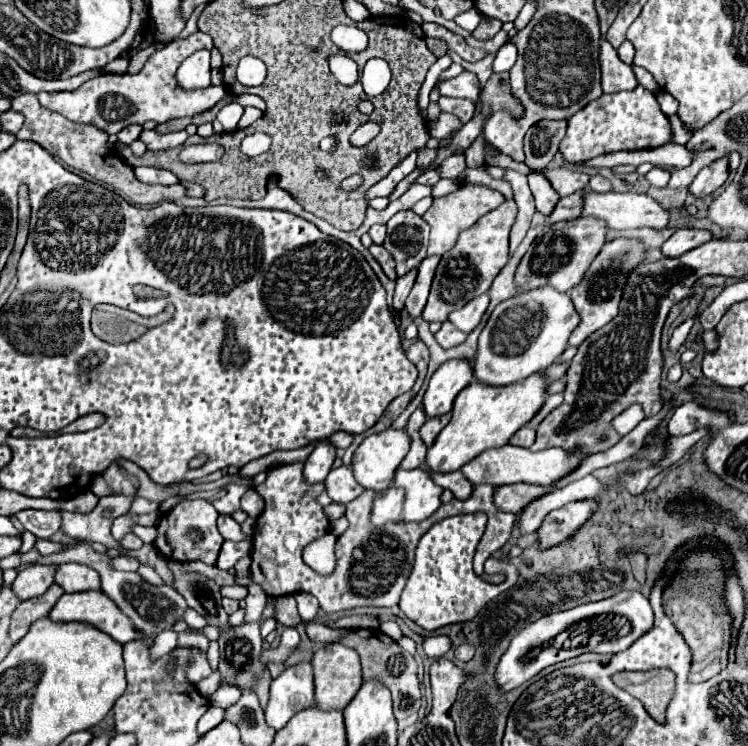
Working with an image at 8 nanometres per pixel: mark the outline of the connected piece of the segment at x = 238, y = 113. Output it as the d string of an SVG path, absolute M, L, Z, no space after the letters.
M229 104L229 106L225 106L219 114L217 114L217 118L219 118L219 122L223 124L223 128L225 128L225 132L233 132L235 128L237 128L237 122L241 120L241 116L243 116L243 106L239 106L239 104Z

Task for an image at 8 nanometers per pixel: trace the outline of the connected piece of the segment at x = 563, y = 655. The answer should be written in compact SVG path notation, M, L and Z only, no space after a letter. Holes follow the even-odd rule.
M623 590L611 598L581 604L565 612L555 612L539 618L537 622L525 626L509 644L507 652L501 656L495 670L495 686L501 692L511 692L519 688L523 682L537 676L543 668L553 666L557 662L575 658L581 652L601 652L601 654L617 654L627 650L643 632L647 632L653 624L653 610L649 600L635 590ZM621 620L629 622L629 630L621 630Z

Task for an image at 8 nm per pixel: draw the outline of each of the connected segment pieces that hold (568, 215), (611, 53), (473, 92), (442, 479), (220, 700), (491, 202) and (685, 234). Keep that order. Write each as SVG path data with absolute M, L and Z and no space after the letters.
M579 190L571 196L565 196L559 200L559 204L555 206L555 212L551 212L549 220L551 222L559 222L559 220L571 220L571 218L579 218L583 212L583 196L585 190Z
M605 40L599 54L601 74L603 74L603 92L615 94L621 90L633 90L639 82L633 74L633 68L623 64L615 52L615 48Z
M463 72L461 76L441 82L439 86L441 96L451 96L451 98L469 98L473 102L477 102L479 96L479 84L477 84L477 76L471 72Z
M461 470L451 472L451 474L431 474L431 478L433 478L439 486L453 490L455 498L459 498L459 500L467 500L467 498L471 496L471 484L469 484L469 480L463 476Z
M221 686L221 688L211 696L211 704L227 710L227 708L233 706L239 698L241 698L241 690L239 690L237 686Z
M463 182L459 190L447 194L447 196L441 196L441 198L435 198L431 208L427 210L427 214L423 216L423 220L429 224L431 228L431 238L429 238L429 250L427 254L437 254L437 256L443 256L445 252L449 252L459 234L467 228L471 228L483 214L495 210L499 204L503 204L505 198L503 194L497 194L496 190L491 190L483 184L467 184Z
M687 228L687 230L677 230L663 246L661 246L661 254L665 258L675 258L675 256L683 256L685 252L689 252L691 248L697 248L701 244L709 242L709 232L707 230L695 230L695 228Z

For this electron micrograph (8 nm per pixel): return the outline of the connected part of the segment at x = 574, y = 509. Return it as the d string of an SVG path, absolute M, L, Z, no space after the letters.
M581 500L581 502L571 502L559 510L553 510L537 530L537 540L543 548L551 548L559 544L559 540L567 540L587 516L591 516L591 510L595 510L595 500Z

